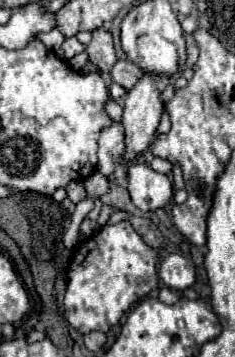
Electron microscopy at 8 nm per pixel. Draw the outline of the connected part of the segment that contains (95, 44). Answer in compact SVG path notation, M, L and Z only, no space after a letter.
M95 30L93 40L87 46L87 54L89 54L89 62L95 64L101 72L111 72L113 64L117 62L111 32Z

